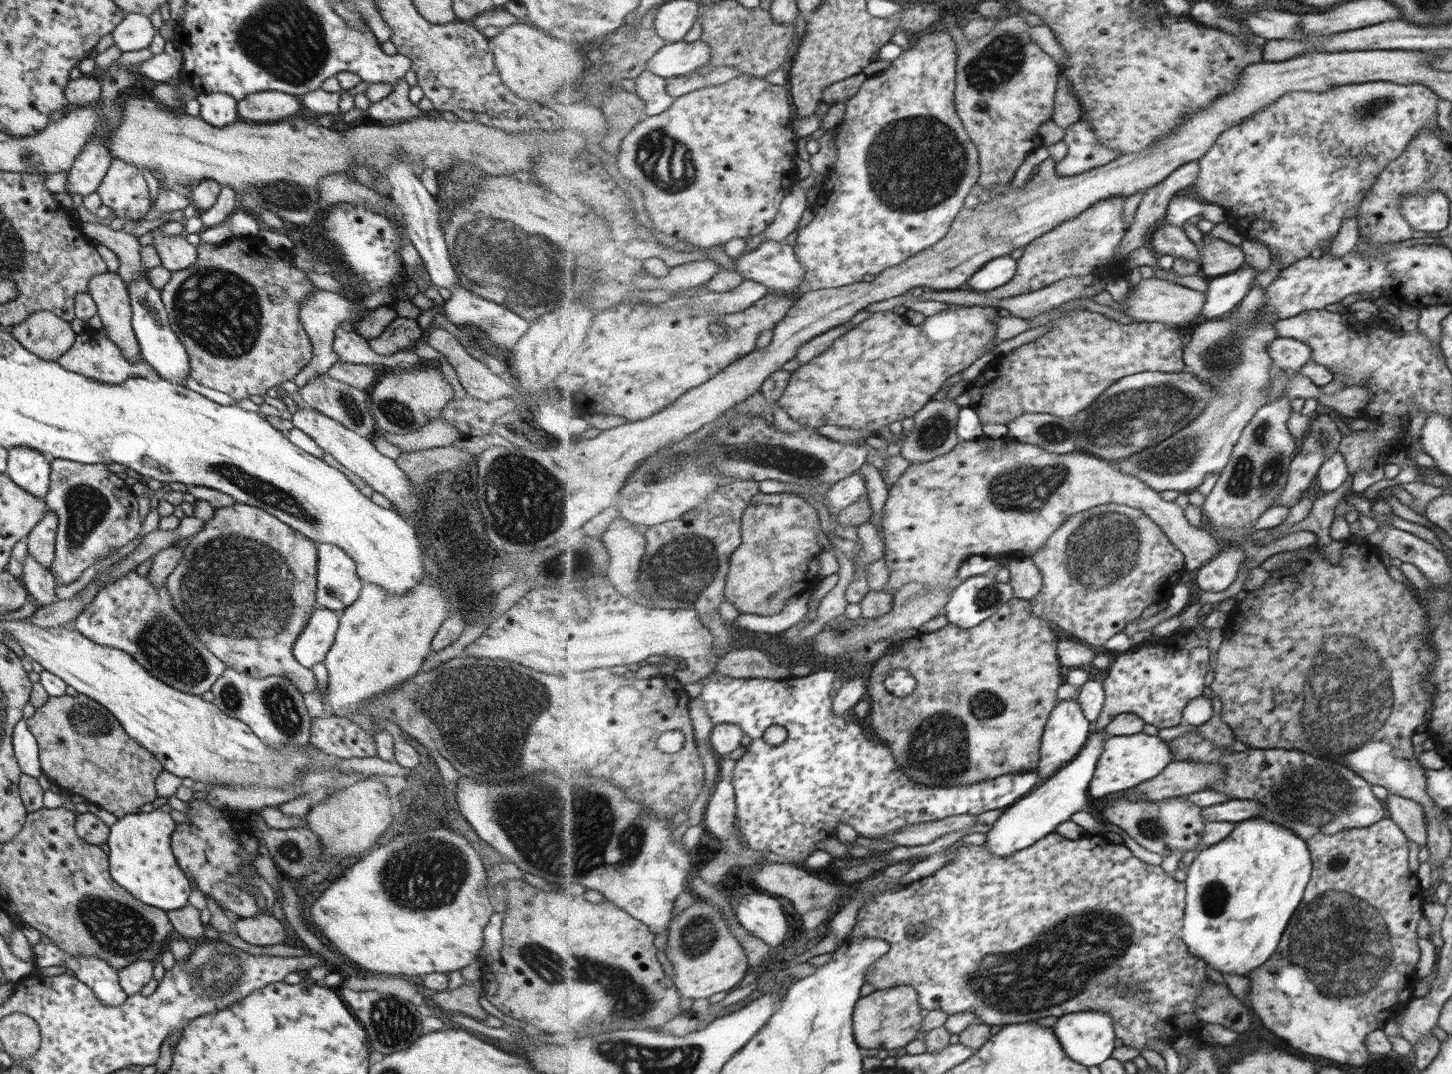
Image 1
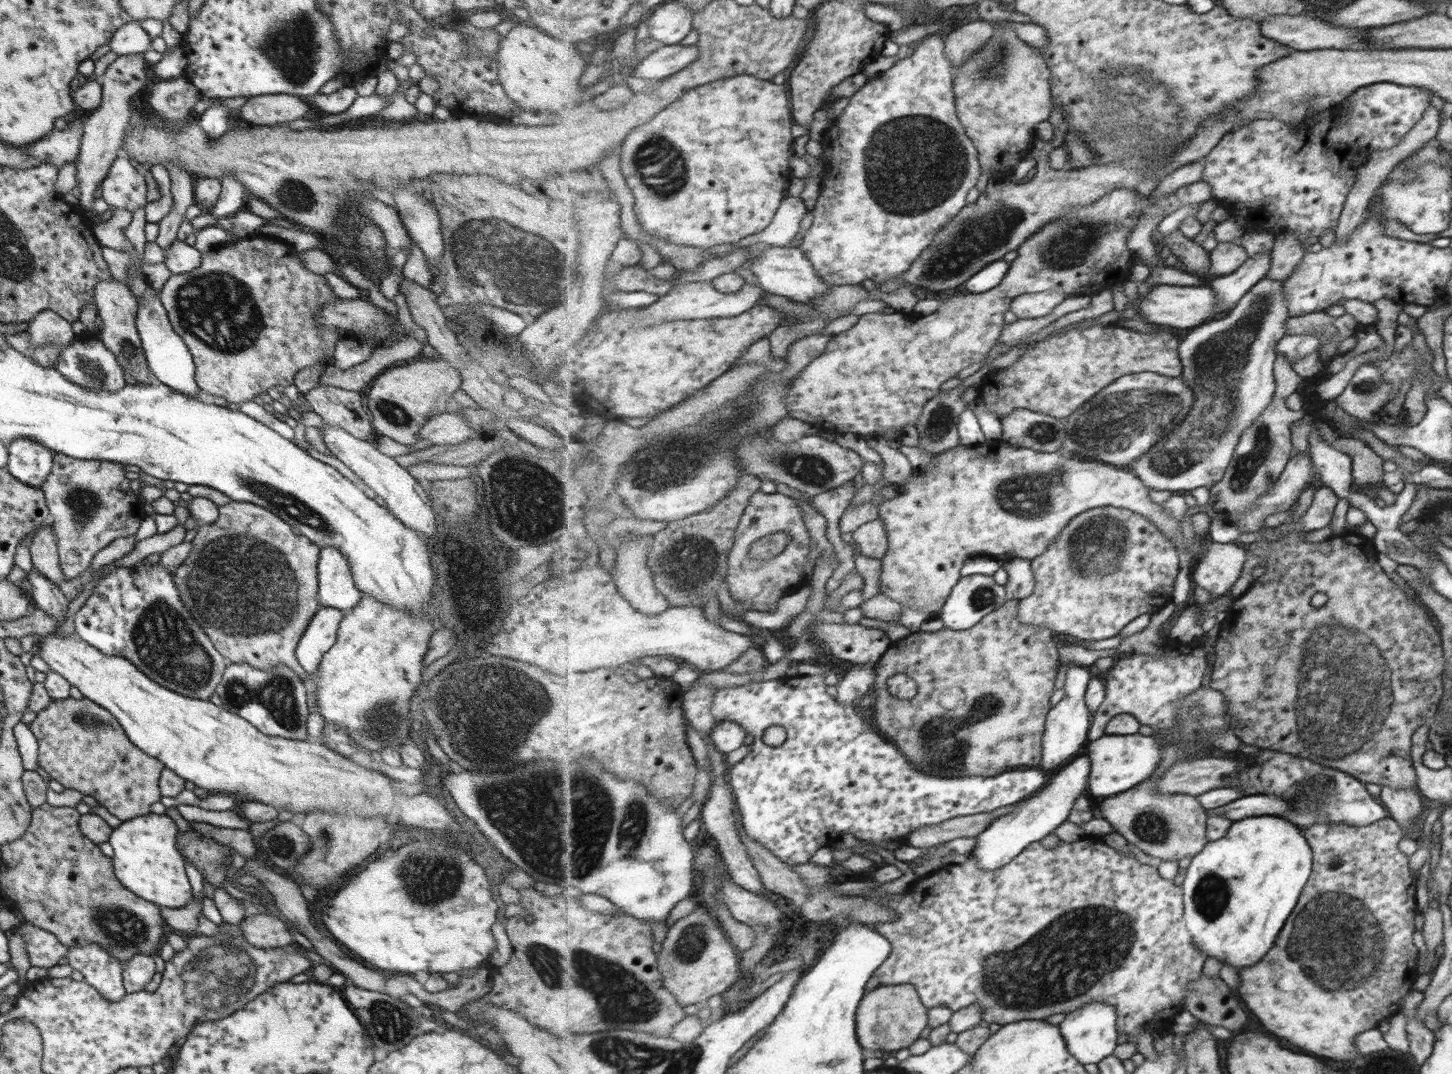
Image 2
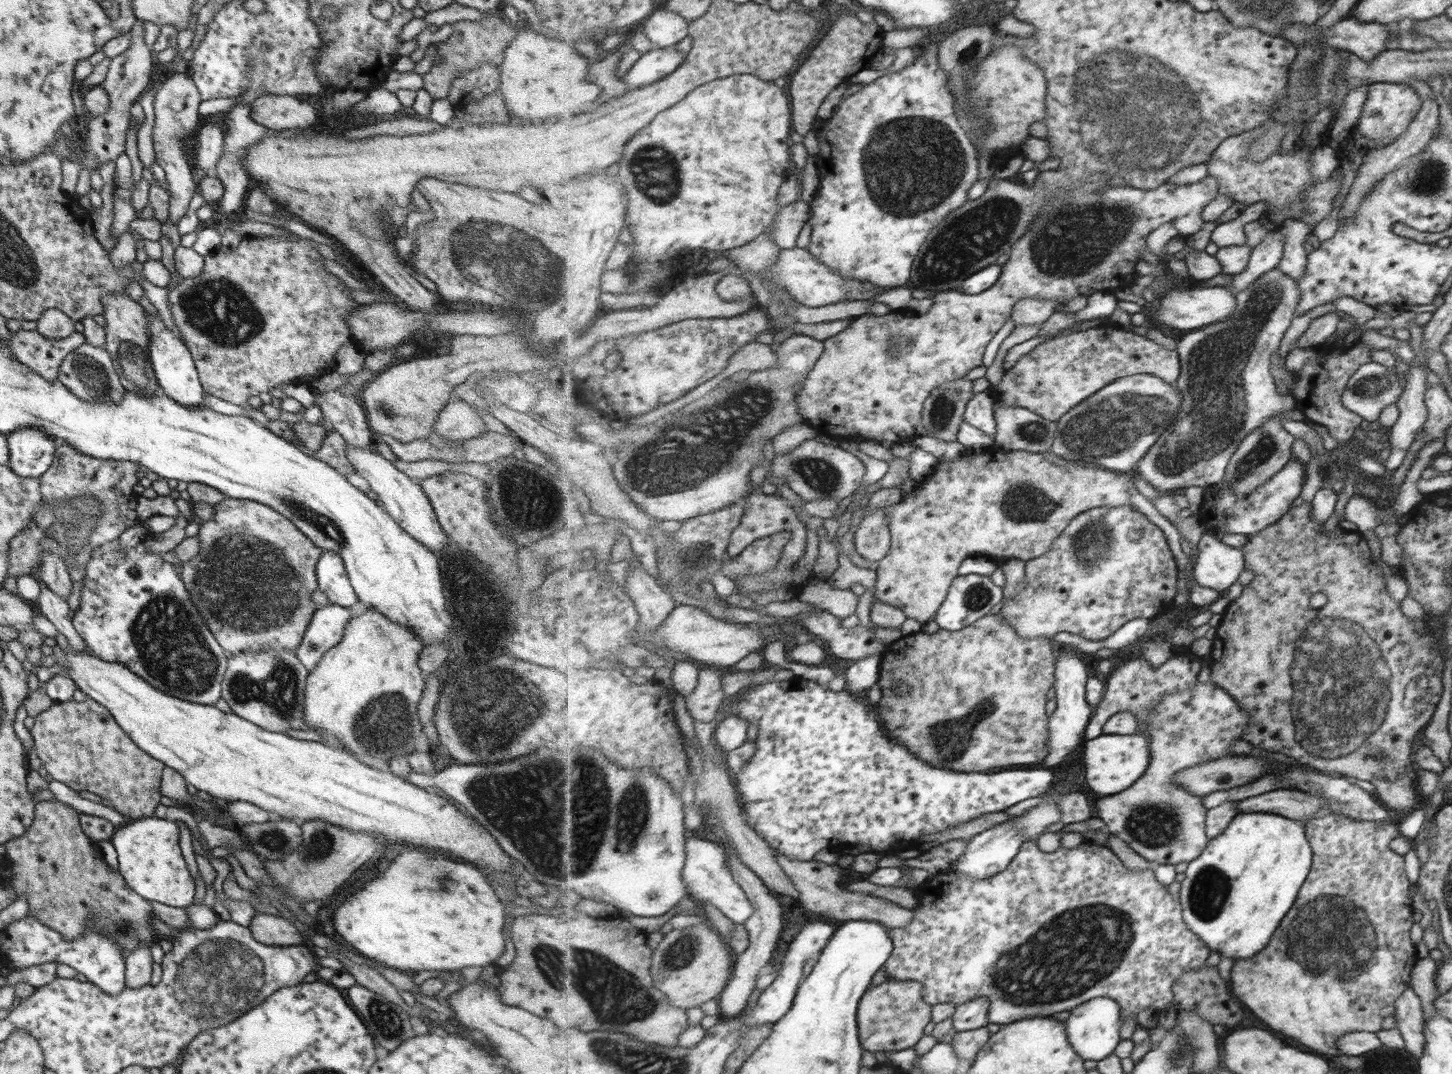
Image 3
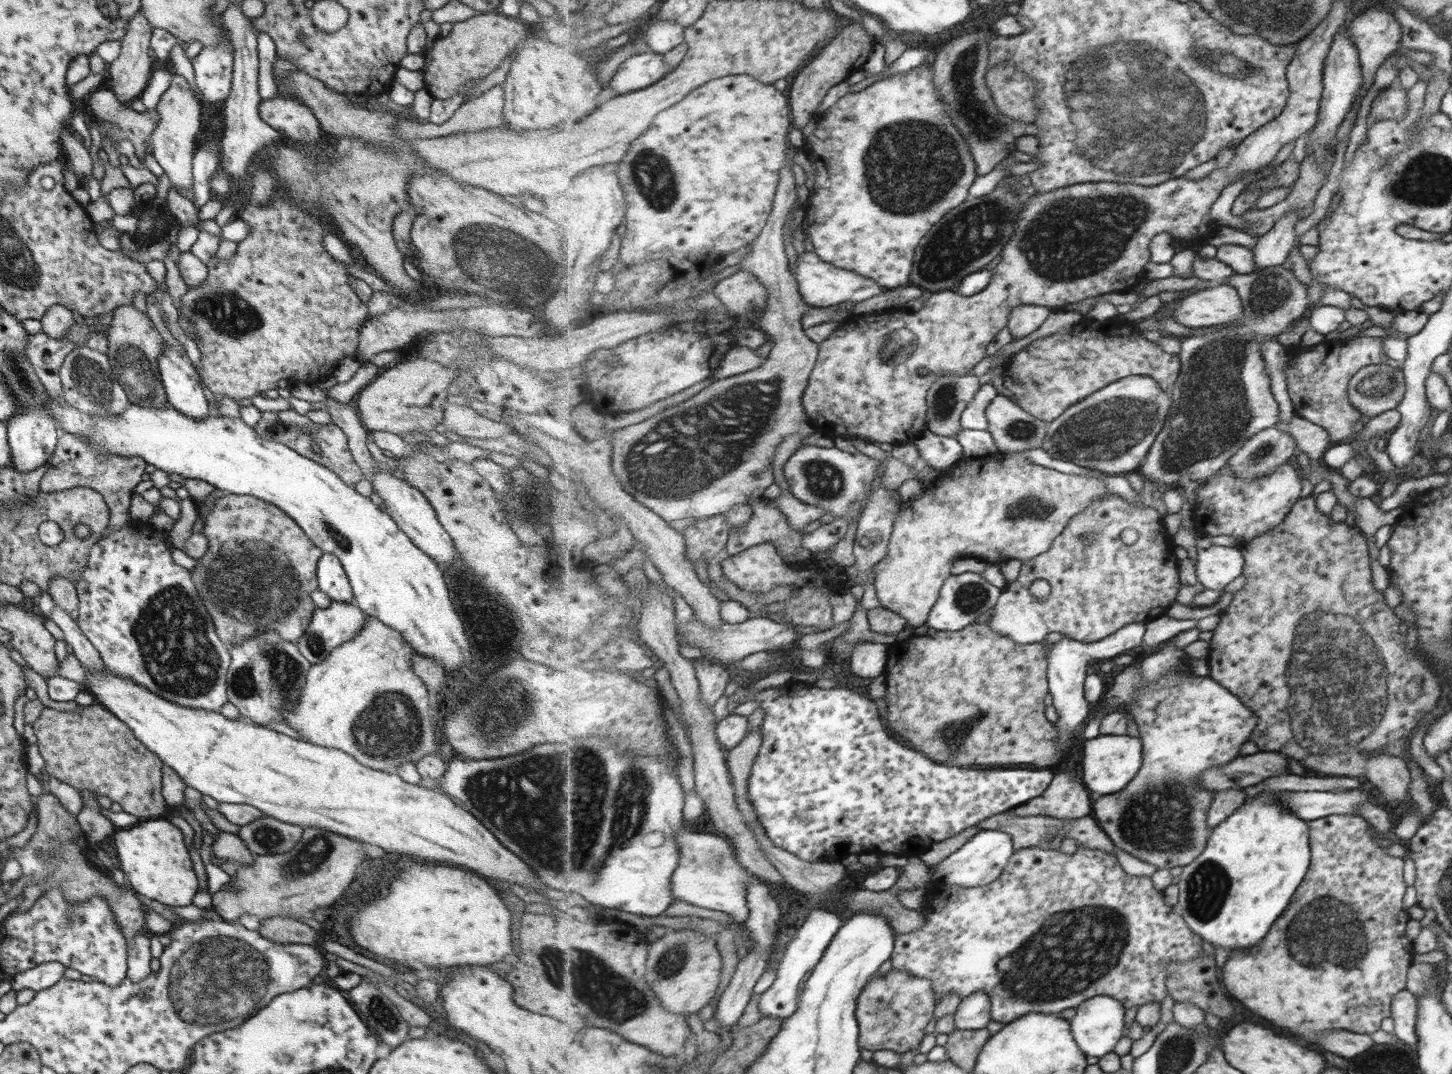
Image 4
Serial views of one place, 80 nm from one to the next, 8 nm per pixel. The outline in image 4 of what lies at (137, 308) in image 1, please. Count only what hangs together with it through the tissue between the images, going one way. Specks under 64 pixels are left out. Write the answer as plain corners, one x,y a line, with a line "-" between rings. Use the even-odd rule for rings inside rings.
164,341
163,343
165,348
158,359
158,370
169,404
188,418
206,418
213,411
188,356
181,355

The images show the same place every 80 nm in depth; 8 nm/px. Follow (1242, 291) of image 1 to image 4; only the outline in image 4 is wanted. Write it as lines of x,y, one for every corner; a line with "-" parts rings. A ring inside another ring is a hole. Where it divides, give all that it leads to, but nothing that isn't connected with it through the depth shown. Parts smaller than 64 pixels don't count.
1288,211
1276,225
1264,236
1259,237
1256,247
1252,250
1254,254
1254,267
1257,271
1262,267
1272,267
1287,264
1296,238
1294,227
1301,222
1296,211

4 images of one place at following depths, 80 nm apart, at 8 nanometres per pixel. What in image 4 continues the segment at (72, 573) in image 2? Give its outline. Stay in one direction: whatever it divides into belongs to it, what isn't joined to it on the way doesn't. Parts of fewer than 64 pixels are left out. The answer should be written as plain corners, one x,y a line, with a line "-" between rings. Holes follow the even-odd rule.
63,433
57,440
53,455
49,460
48,470
41,478
40,491
59,493
76,487
86,487
96,490
110,511
106,533
119,531
132,520
132,507
135,501
134,487
142,480
142,474
147,462
142,457
125,457
109,453
106,449
93,447
86,437
74,433

